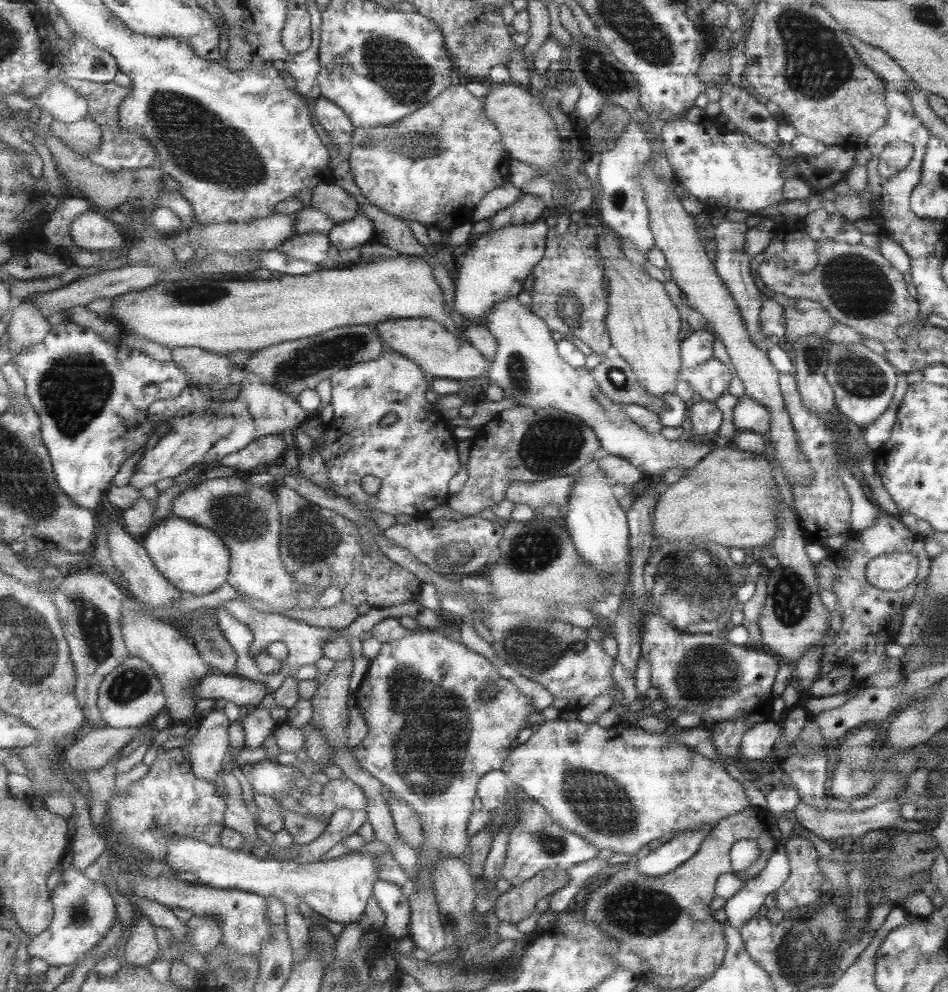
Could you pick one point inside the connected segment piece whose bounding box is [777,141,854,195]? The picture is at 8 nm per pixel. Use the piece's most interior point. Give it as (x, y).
(820, 173)

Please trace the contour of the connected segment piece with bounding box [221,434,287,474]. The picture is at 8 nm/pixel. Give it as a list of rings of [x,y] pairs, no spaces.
[[[282,434],[262,436],[247,448],[227,456],[221,464],[230,466],[240,474],[247,474],[261,464],[277,463],[277,458],[285,454],[286,448],[287,442]]]

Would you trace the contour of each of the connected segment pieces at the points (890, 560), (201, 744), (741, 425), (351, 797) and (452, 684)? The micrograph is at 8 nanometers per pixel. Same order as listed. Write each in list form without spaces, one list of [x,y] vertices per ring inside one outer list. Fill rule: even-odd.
[[[907,551],[892,552],[871,559],[866,564],[864,577],[875,588],[896,591],[913,580],[917,565],[917,561]]]
[[[219,703],[217,704],[217,712],[211,712],[205,720],[199,719],[197,721],[199,732],[196,732],[187,747],[191,752],[192,767],[200,778],[215,780],[217,776],[221,775],[221,768],[229,758],[229,746],[231,746],[229,727],[231,723],[225,712],[219,710]]]
[[[742,397],[731,412],[735,431],[751,432],[766,437],[769,430],[769,413],[760,403]]]
[[[344,777],[323,780],[315,790],[304,792],[302,798],[299,799],[299,803],[304,809],[311,812],[311,816],[319,817],[321,814],[332,816],[337,809],[348,808],[351,810],[366,810],[368,798],[358,784],[355,784],[352,780]]]
[[[417,628],[405,638],[384,643],[379,656],[370,665],[367,678],[355,692],[360,711],[369,725],[368,736],[357,748],[356,758],[393,795],[401,797],[420,814],[426,839],[424,848],[417,850],[417,879],[408,887],[412,908],[409,936],[427,955],[439,954],[451,945],[451,941],[441,921],[440,904],[433,887],[433,862],[443,860],[443,856],[463,860],[467,855],[467,824],[474,812],[473,798],[478,796],[480,780],[488,772],[504,766],[511,754],[511,744],[521,730],[537,726],[539,711],[534,711],[531,699],[521,693],[511,680],[501,677],[493,662],[466,648],[461,641],[445,637],[445,633],[438,629]],[[488,684],[494,684],[499,692],[496,705],[482,699],[482,692]]]

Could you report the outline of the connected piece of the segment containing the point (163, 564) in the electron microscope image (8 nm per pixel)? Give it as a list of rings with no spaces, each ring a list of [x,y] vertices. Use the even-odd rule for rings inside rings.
[[[167,517],[165,522],[146,536],[144,547],[163,576],[183,593],[205,596],[228,582],[232,564],[231,549],[221,536],[201,524]]]

